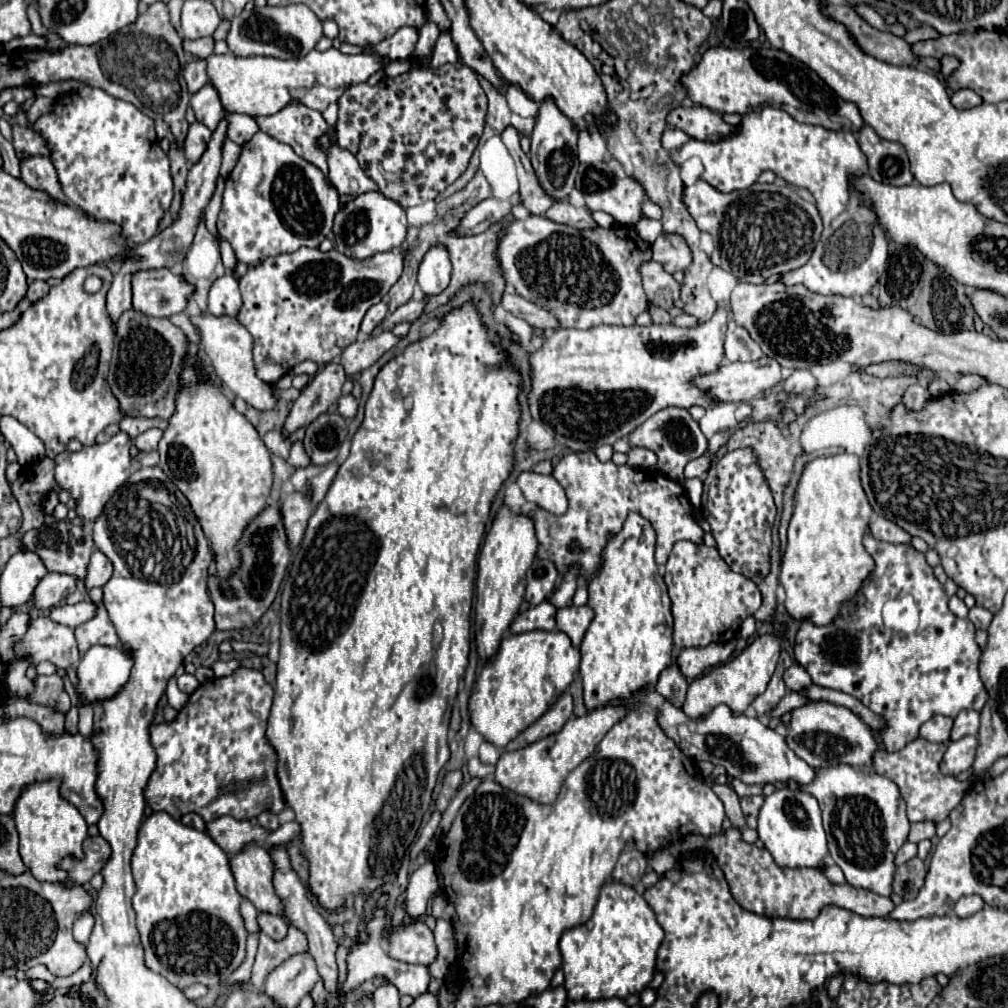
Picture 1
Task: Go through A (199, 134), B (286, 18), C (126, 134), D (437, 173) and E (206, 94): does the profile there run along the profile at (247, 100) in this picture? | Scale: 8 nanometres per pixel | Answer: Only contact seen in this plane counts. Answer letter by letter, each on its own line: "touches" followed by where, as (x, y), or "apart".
A: apart
B: touches (271, 56)
C: apart
D: touches (347, 88)
E: touches (218, 97)

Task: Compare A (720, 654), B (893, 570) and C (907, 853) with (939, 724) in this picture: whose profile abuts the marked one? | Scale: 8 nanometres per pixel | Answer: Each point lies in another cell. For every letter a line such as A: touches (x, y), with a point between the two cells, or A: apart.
A: apart
B: touches (931, 717)
C: apart

